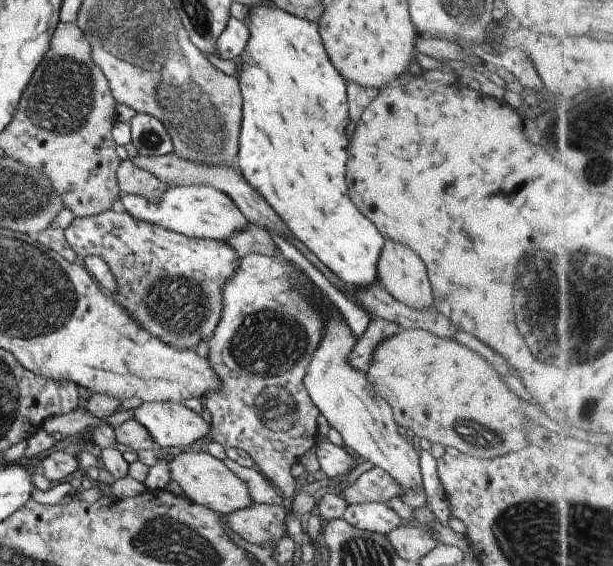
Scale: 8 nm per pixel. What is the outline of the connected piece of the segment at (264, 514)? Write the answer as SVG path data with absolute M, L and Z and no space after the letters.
M251 504L226 516L226 525L249 543L273 549L285 534L282 504Z

